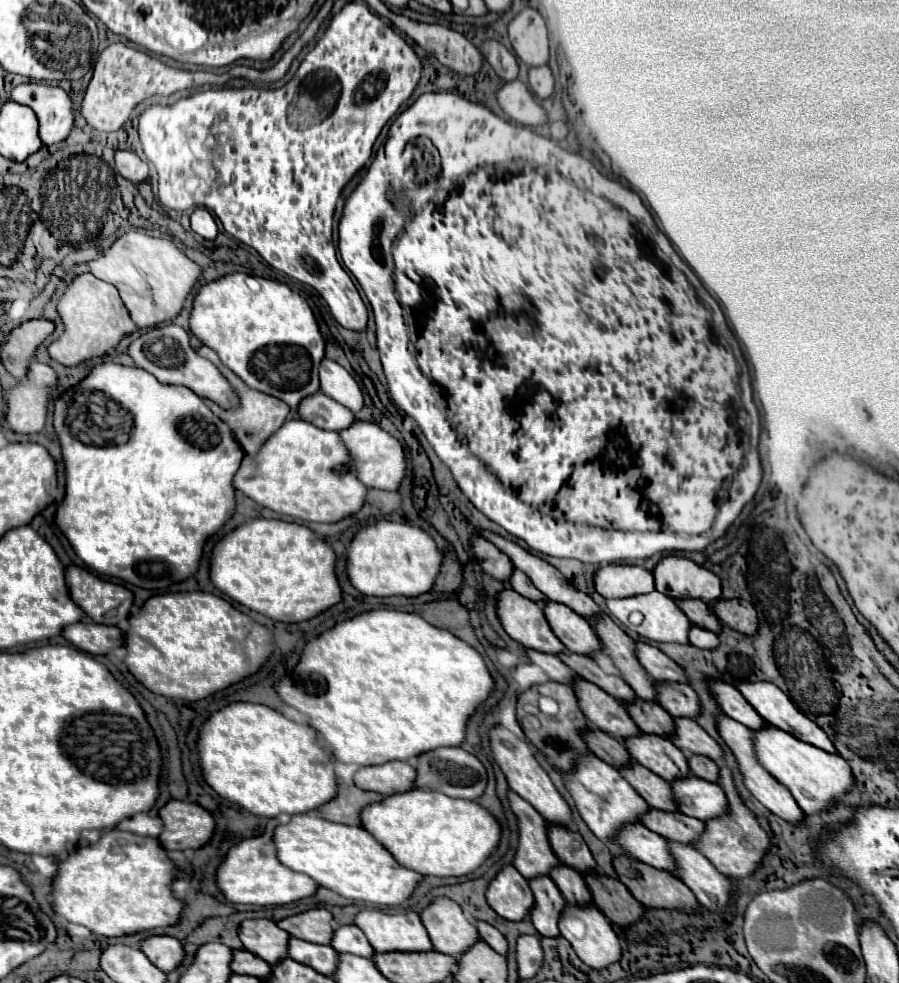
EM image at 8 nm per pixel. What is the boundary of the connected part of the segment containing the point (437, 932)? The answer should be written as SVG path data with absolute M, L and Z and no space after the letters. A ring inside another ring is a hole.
M437 897L419 913L419 917L427 927L433 949L439 953L457 957L479 939L475 925L449 897Z

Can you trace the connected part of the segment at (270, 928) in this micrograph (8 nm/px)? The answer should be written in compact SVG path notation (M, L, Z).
M247 919L239 927L239 939L247 951L267 963L277 963L287 957L289 935L271 919Z

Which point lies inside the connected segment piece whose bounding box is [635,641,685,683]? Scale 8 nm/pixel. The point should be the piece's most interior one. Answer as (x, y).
(658, 666)

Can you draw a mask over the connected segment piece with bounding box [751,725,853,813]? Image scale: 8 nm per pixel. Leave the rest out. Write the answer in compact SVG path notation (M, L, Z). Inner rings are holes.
M765 725L761 727L761 731L751 731L751 737L755 745L755 759L759 761L759 765L793 795L793 799L805 813L829 809L839 801L839 797L853 789L853 775L845 759L821 751L819 747L813 747L805 741L799 741L797 737L779 731L773 725Z

